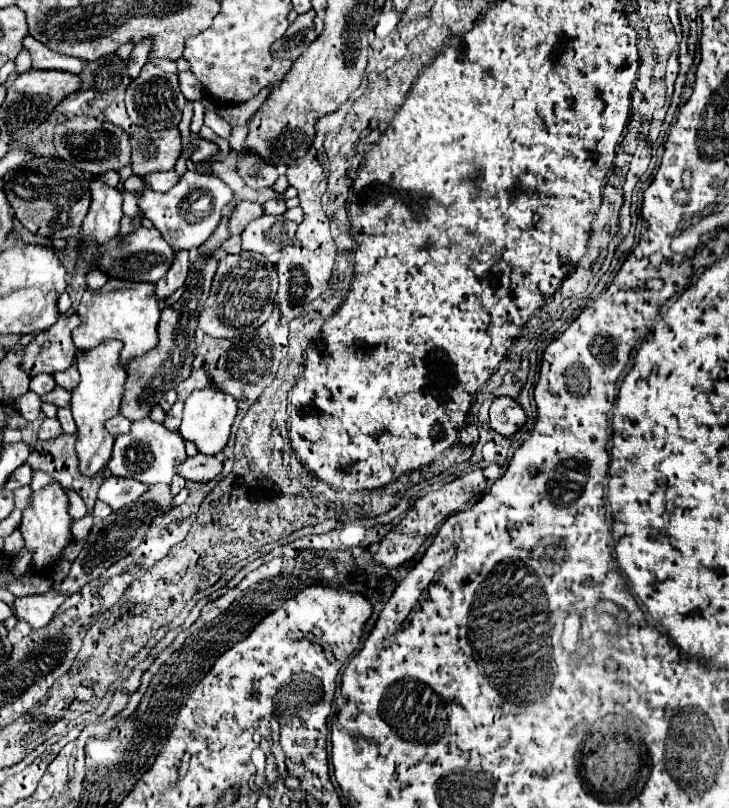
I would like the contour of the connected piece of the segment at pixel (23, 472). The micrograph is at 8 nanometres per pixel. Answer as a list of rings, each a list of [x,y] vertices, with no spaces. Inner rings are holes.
[[[27,464],[19,466],[19,468],[11,474],[11,478],[7,478],[5,488],[7,488],[7,490],[15,490],[15,488],[25,486],[25,484],[31,484],[31,466],[27,466]]]

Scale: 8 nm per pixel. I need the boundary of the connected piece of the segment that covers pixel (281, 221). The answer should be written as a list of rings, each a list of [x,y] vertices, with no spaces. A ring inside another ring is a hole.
[[[261,216],[241,232],[241,248],[269,256],[287,246],[295,236],[297,224],[285,216]]]

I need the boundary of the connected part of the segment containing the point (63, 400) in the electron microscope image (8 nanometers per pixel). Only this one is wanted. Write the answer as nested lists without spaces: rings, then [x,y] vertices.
[[[55,386],[51,392],[43,394],[41,400],[43,402],[51,402],[55,406],[69,406],[69,402],[71,402],[71,390],[65,390],[61,386]]]

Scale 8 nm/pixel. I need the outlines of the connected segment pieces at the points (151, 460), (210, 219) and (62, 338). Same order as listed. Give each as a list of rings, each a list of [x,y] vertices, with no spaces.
[[[149,418],[133,422],[127,434],[115,436],[113,456],[107,464],[107,470],[115,476],[131,476],[145,484],[171,484],[175,476],[175,466],[187,458],[183,438],[177,432],[167,430],[163,424],[157,424]]]
[[[189,170],[181,176],[181,180],[169,192],[163,192],[163,194],[145,188],[141,178],[133,174],[127,180],[123,180],[123,188],[137,198],[137,204],[143,216],[155,224],[155,228],[163,234],[163,238],[169,242],[173,250],[199,248],[217,228],[223,206],[227,206],[233,198],[231,188],[221,178],[213,174],[197,174]]]
[[[59,314],[55,326],[39,332],[23,350],[23,370],[29,376],[41,372],[55,374],[67,370],[75,358],[75,344],[71,340],[73,328],[79,326],[77,314]]]

